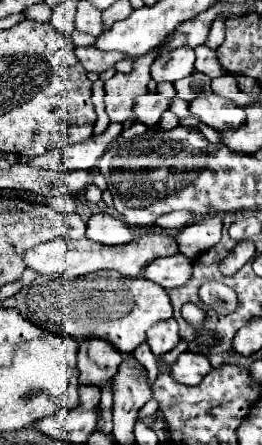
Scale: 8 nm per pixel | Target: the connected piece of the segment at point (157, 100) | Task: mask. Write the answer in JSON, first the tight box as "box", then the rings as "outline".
{"box":[134,92,171,127],"outline":[[[147,92],[136,99],[134,114],[136,118],[147,127],[152,127],[158,123],[162,114],[170,108],[171,98],[165,98],[160,94]]]}

